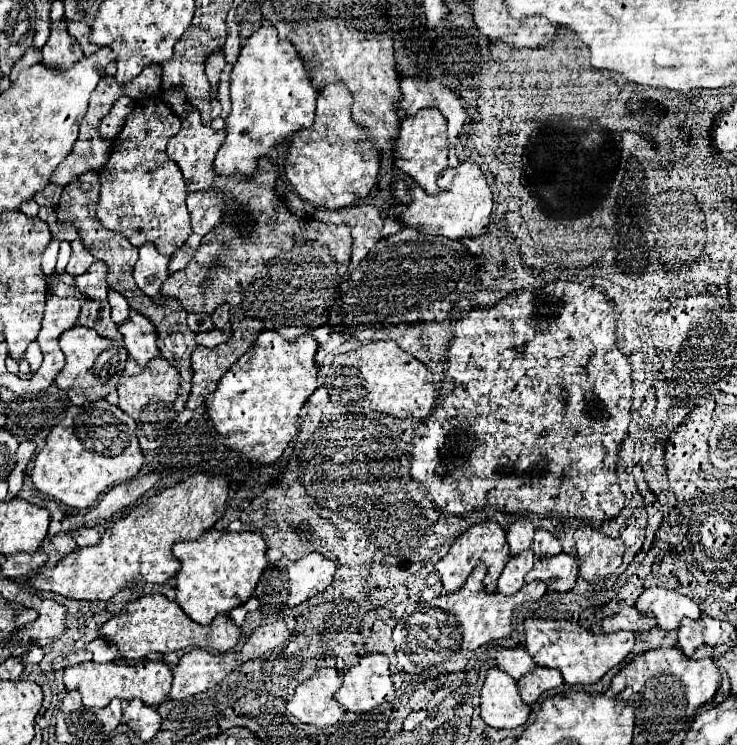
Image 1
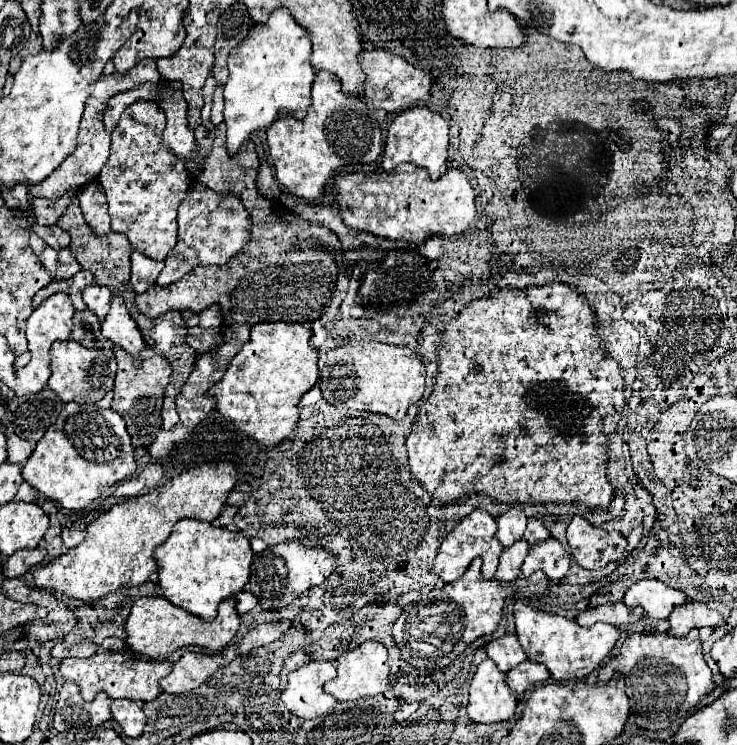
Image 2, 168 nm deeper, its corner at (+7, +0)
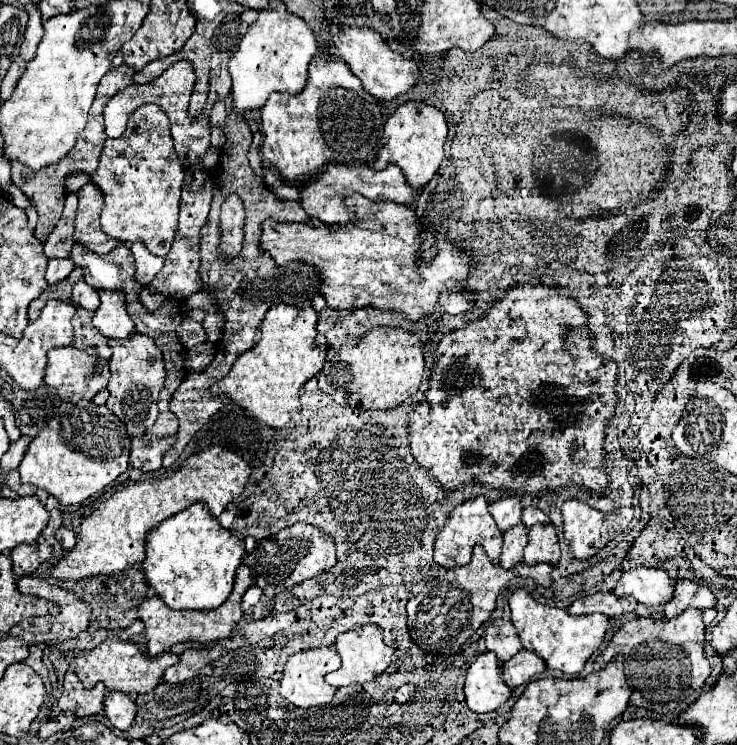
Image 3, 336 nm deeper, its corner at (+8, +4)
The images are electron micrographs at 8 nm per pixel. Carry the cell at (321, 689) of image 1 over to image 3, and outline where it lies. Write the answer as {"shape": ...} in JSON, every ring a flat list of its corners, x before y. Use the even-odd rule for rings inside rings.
{"shape":[[329,647,301,651,301,653,291,655,285,663,283,677,281,677,281,689,279,689,281,697,285,697,289,703,303,707,303,709,317,707,317,705,329,705,337,689,325,683,325,675,339,667,341,667,341,657,335,649,329,649]]}

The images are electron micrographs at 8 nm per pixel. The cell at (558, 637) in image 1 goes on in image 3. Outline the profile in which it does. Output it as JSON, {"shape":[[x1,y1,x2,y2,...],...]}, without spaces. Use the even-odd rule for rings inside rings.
{"shape":[[517,589,509,597,511,607,511,623,515,625,519,639,525,649,535,651,549,669,559,669,567,675,575,675,583,671,585,661,599,649,607,631,607,617,601,613,591,615,569,615,563,609,547,607,537,603,527,591]]}

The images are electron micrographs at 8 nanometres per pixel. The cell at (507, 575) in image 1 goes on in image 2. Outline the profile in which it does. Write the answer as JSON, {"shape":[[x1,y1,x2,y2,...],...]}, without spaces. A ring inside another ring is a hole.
{"shape":[[524,539,516,541,512,547,506,547,500,555,500,565,498,565,498,571,494,577,500,583,510,583,510,581,518,579,520,567,522,567,522,561,524,561,528,549,530,549,530,545]]}

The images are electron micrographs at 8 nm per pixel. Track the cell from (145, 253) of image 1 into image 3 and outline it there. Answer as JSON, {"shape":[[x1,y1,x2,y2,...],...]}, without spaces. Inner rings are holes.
{"shape":[[133,243,131,245,131,253,135,257,135,277,141,285,149,285,153,281,153,277,159,273,159,269,163,267,163,257,151,255,143,243]]}

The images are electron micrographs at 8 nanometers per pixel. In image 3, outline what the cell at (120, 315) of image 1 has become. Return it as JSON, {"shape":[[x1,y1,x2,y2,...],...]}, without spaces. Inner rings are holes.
{"shape":[[83,279,77,281,73,285,73,293,71,293,71,301,77,303,79,307,87,309,87,311,97,311,97,305,99,305,99,295,97,295,97,289,89,287]]}

